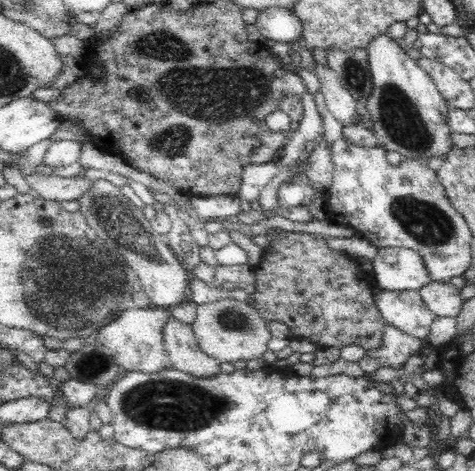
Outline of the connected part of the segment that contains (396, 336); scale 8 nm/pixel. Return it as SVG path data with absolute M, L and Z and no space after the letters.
M385 324L383 327L383 343L377 350L369 350L379 366L401 368L411 355L417 355L423 341L405 333L398 327Z

